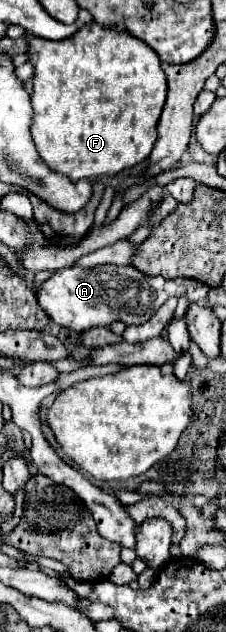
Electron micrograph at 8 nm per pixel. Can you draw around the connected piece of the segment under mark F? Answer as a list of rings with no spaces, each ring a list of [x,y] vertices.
[[[86,23],[70,39],[46,41],[28,35],[28,63],[34,65],[32,137],[42,161],[72,181],[114,175],[148,159],[156,123],[166,101],[160,59],[128,31]]]

